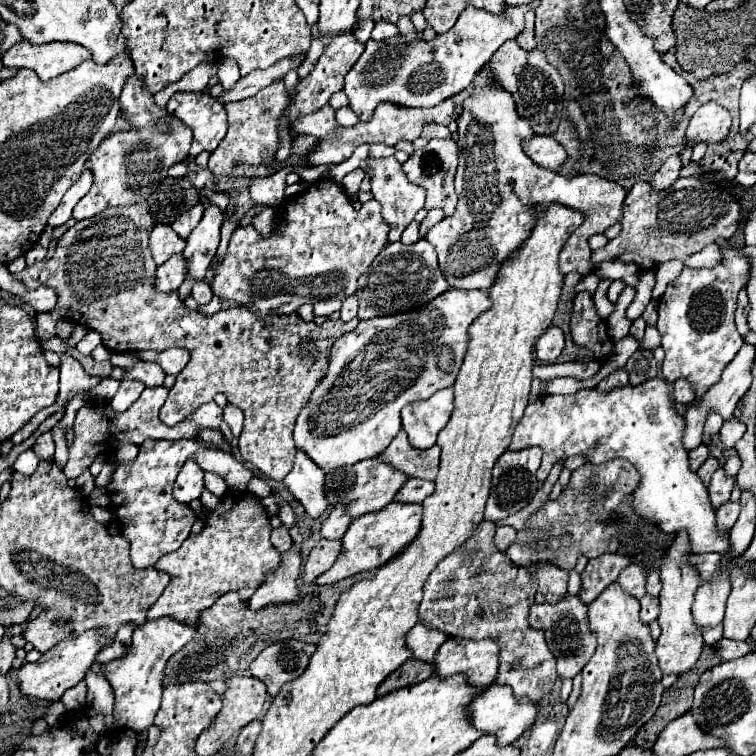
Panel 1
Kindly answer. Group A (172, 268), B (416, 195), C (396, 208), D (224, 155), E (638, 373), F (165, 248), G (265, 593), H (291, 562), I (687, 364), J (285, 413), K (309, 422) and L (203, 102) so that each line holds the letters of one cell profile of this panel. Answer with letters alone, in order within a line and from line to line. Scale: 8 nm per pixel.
A
B C
D
E
F
G H
I
J
K
L

